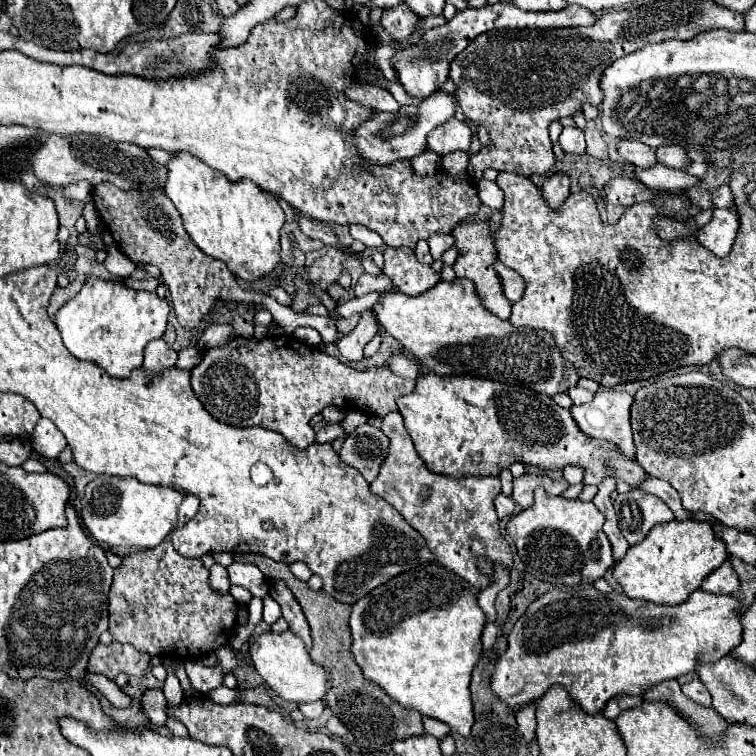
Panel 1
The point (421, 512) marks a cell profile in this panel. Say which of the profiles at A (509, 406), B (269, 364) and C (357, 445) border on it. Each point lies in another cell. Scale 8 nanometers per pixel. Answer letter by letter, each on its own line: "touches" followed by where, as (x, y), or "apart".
A: touches (423, 460)
B: touches (390, 412)
C: touches (384, 456)

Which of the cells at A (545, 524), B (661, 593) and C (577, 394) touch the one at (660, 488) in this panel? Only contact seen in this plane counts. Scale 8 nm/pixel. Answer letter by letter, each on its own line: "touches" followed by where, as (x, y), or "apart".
A: apart
B: touches (683, 520)
C: apart

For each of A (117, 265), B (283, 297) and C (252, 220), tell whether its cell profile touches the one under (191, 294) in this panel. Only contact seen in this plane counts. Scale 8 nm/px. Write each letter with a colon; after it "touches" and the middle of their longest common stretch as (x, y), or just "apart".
A: touches (125, 255)
B: touches (277, 301)
C: touches (191, 237)

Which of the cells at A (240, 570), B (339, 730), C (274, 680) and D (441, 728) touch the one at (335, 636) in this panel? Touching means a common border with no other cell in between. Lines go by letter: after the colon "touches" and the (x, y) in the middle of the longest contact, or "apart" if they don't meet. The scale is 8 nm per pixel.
A: touches (255, 566)
B: touches (342, 722)
C: touches (324, 669)
D: touches (423, 725)

